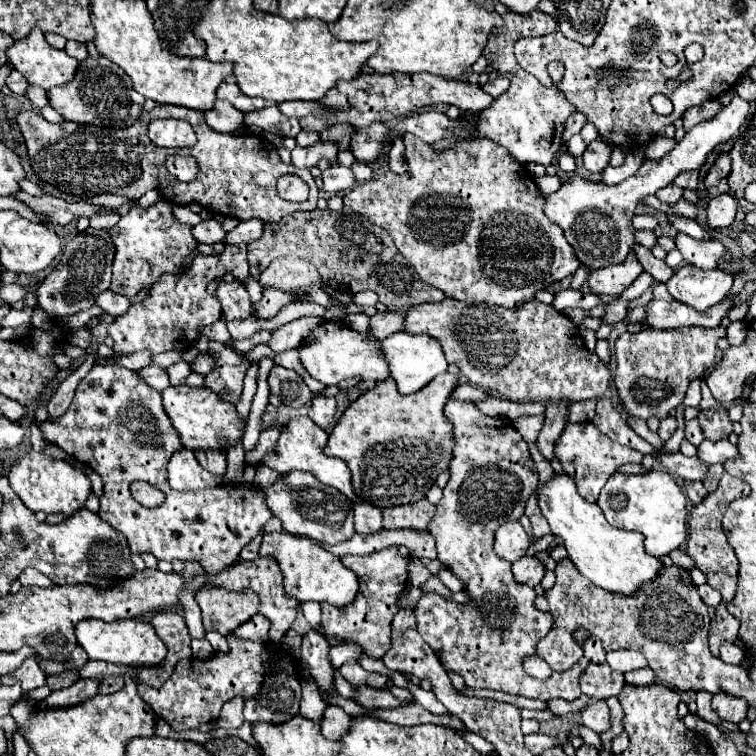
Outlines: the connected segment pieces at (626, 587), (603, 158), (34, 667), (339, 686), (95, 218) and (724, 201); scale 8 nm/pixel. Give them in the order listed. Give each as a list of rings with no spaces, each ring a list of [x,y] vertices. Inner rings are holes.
[[[555,473],[553,479],[549,479],[537,489],[535,497],[543,517],[551,527],[551,533],[563,541],[567,557],[591,583],[613,593],[619,591],[629,595],[635,593],[641,583],[647,583],[657,577],[663,565],[659,559],[649,557],[645,553],[641,533],[611,527],[599,505],[585,501],[577,493],[577,485],[569,475]],[[567,501],[575,501],[575,505],[567,505]]]
[[[603,139],[591,141],[587,151],[583,153],[583,165],[585,165],[585,169],[591,171],[591,173],[601,173],[609,165],[611,149],[613,149],[613,145],[603,141]]]
[[[27,657],[21,667],[17,667],[13,671],[13,677],[17,681],[21,681],[21,687],[23,691],[31,691],[31,689],[37,689],[37,687],[43,687],[45,685],[45,671],[41,669],[41,665],[33,659],[33,657]]]
[[[339,671],[333,673],[333,685],[335,685],[335,689],[337,689],[343,697],[351,697],[351,695],[353,695],[353,685],[349,685],[349,683],[341,677]]]
[[[112,214],[111,216],[93,215],[90,217],[89,226],[94,229],[110,229],[117,224],[121,216],[119,214]]]
[[[717,195],[707,205],[707,225],[709,229],[725,229],[735,221],[737,199],[733,195]]]

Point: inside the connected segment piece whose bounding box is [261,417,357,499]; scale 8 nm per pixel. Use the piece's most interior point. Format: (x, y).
(299, 446)

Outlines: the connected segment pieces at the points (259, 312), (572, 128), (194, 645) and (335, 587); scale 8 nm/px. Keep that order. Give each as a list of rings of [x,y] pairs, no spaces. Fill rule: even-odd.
[[[265,287],[261,301],[255,303],[255,315],[259,319],[269,319],[269,317],[277,315],[279,309],[289,305],[291,301],[293,301],[293,293],[281,293],[279,289]]]
[[[573,113],[573,115],[567,119],[567,127],[565,127],[565,135],[563,135],[563,139],[567,141],[571,135],[579,133],[581,127],[583,127],[585,123],[587,123],[587,117],[585,117],[583,113]]]
[[[192,639],[190,646],[193,656],[198,659],[209,659],[214,653],[214,649],[206,639]]]
[[[265,533],[263,543],[259,547],[259,557],[273,557],[283,573],[283,589],[287,597],[293,597],[297,601],[319,601],[319,603],[331,603],[331,605],[349,605],[353,601],[353,595],[357,595],[359,581],[357,575],[349,569],[345,569],[333,553],[325,551],[317,541],[303,537],[303,535],[289,535],[289,533]]]

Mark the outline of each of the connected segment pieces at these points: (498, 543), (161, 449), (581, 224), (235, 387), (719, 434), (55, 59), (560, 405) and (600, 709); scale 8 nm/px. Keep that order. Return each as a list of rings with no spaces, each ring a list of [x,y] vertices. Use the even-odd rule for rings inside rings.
[[[519,521],[503,523],[495,533],[495,553],[511,563],[521,559],[529,549],[531,541]]]
[[[95,363],[87,377],[79,381],[69,409],[57,419],[47,419],[39,429],[49,443],[85,463],[101,477],[103,495],[99,515],[127,537],[135,555],[151,553],[165,561],[197,561],[207,575],[217,575],[239,557],[239,551],[271,519],[269,509],[265,509],[263,491],[255,485],[219,485],[205,491],[173,491],[169,487],[165,461],[169,461],[173,449],[181,447],[177,431],[165,417],[161,393],[141,381],[135,371],[121,365]],[[133,405],[145,407],[149,419],[121,421],[121,415]],[[133,481],[155,485],[167,495],[167,501],[157,509],[139,505],[129,491]]]
[[[733,97],[733,101],[727,107],[723,107],[711,121],[705,121],[693,127],[691,131],[687,131],[683,141],[677,143],[675,149],[669,151],[663,159],[659,161],[647,159],[645,165],[633,177],[617,185],[605,185],[601,181],[599,183],[587,181],[581,175],[571,175],[561,183],[561,187],[555,193],[545,197],[543,211],[553,223],[557,223],[563,229],[565,239],[575,249],[579,263],[589,271],[623,263],[629,249],[635,243],[635,229],[631,225],[635,207],[647,195],[655,193],[665,185],[671,185],[681,171],[699,169],[713,147],[731,139],[739,131],[747,113],[749,113],[749,103],[745,103],[741,97]]]
[[[211,341],[209,353],[213,353],[215,367],[213,367],[213,373],[205,377],[203,387],[211,389],[227,403],[237,403],[243,389],[243,377],[251,361],[243,353],[235,351],[233,347],[217,341]]]
[[[721,405],[699,411],[697,419],[699,419],[699,425],[701,425],[705,439],[709,439],[709,441],[727,439],[733,433],[733,423],[729,421],[727,409]]]
[[[35,27],[25,39],[15,41],[7,51],[7,59],[29,83],[43,89],[65,85],[73,79],[77,69],[77,59],[61,49],[53,49],[39,27]]]
[[[557,401],[549,403],[545,409],[545,423],[537,439],[537,447],[543,453],[545,459],[553,459],[553,445],[557,437],[563,433],[565,423],[569,421],[569,403],[567,401]]]
[[[593,701],[581,711],[581,723],[595,733],[609,729],[609,707],[605,701]]]

